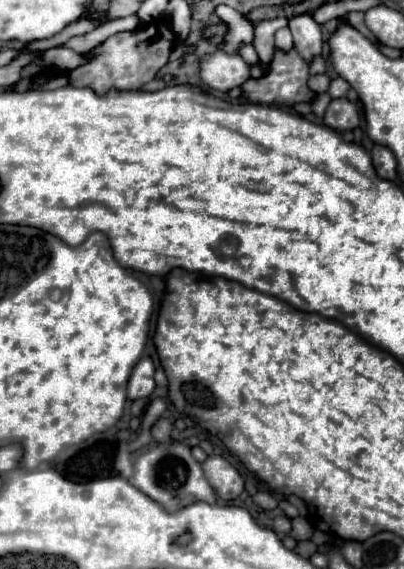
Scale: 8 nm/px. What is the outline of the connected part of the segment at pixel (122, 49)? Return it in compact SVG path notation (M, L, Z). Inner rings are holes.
M155 22L133 32L119 32L105 40L101 46L93 48L93 58L89 64L69 72L73 86L93 86L97 94L105 90L139 90L143 84L151 82L155 74L167 64L167 58L173 48L173 32L165 22Z

